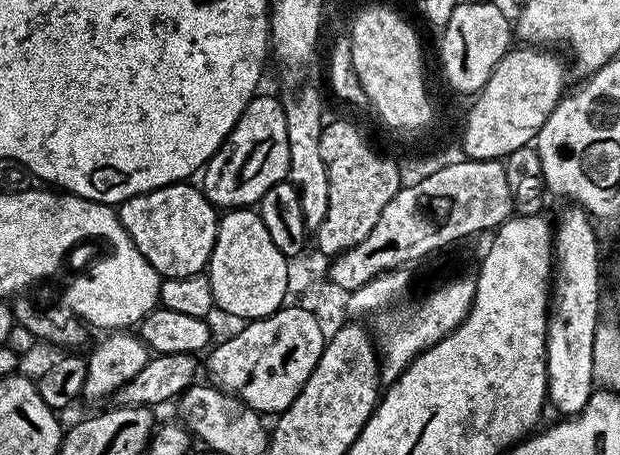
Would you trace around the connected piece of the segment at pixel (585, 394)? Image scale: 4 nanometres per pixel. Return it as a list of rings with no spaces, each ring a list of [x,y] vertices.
[[[569,205],[561,215],[561,220],[555,223],[555,282],[551,287],[551,310],[549,313],[549,328],[545,331],[545,372],[549,380],[545,386],[548,402],[558,411],[561,417],[576,417],[584,411],[587,401],[595,390],[592,379],[592,347],[595,345],[595,329],[601,309],[601,255],[597,252],[597,235],[593,232],[594,220],[588,211],[580,205]]]

